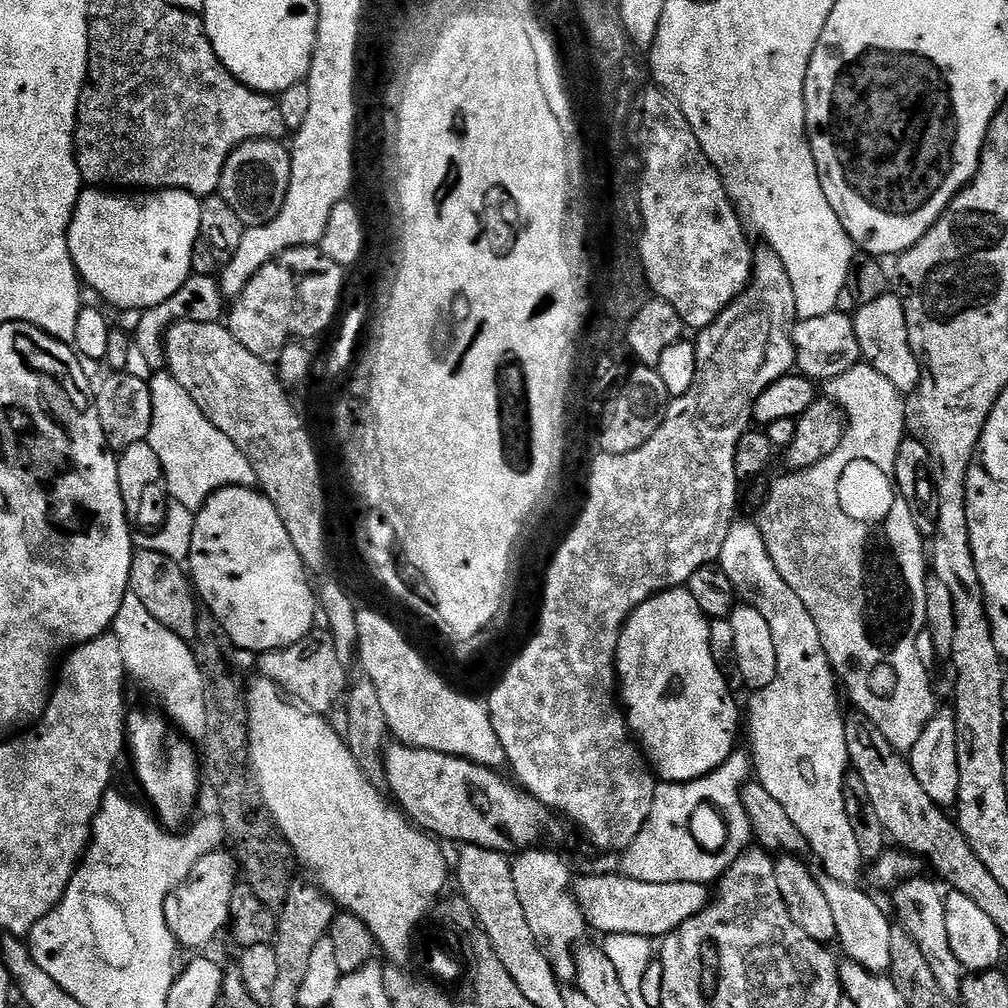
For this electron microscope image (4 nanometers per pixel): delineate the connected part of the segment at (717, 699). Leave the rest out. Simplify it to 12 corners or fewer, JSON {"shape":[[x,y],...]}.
{"shape":[[687,587],[628,615],[616,674],[670,784],[737,747],[742,708]]}

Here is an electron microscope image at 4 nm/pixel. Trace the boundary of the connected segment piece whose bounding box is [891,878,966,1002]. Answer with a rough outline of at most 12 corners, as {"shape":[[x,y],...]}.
{"shape":[[935,879],[891,893],[901,929],[918,942],[938,987],[960,1000],[966,969],[950,946]]}

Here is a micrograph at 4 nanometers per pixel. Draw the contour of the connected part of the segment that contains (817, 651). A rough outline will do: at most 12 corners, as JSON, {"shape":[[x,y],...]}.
{"shape":[[755,523],[718,565],[774,634],[746,704],[758,783],[856,884],[845,713],[818,626]]}

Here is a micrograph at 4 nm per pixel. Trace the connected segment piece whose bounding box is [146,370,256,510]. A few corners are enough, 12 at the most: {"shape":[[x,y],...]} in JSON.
{"shape":[[171,372],[150,387],[146,443],[175,503],[251,488],[246,454]]}

